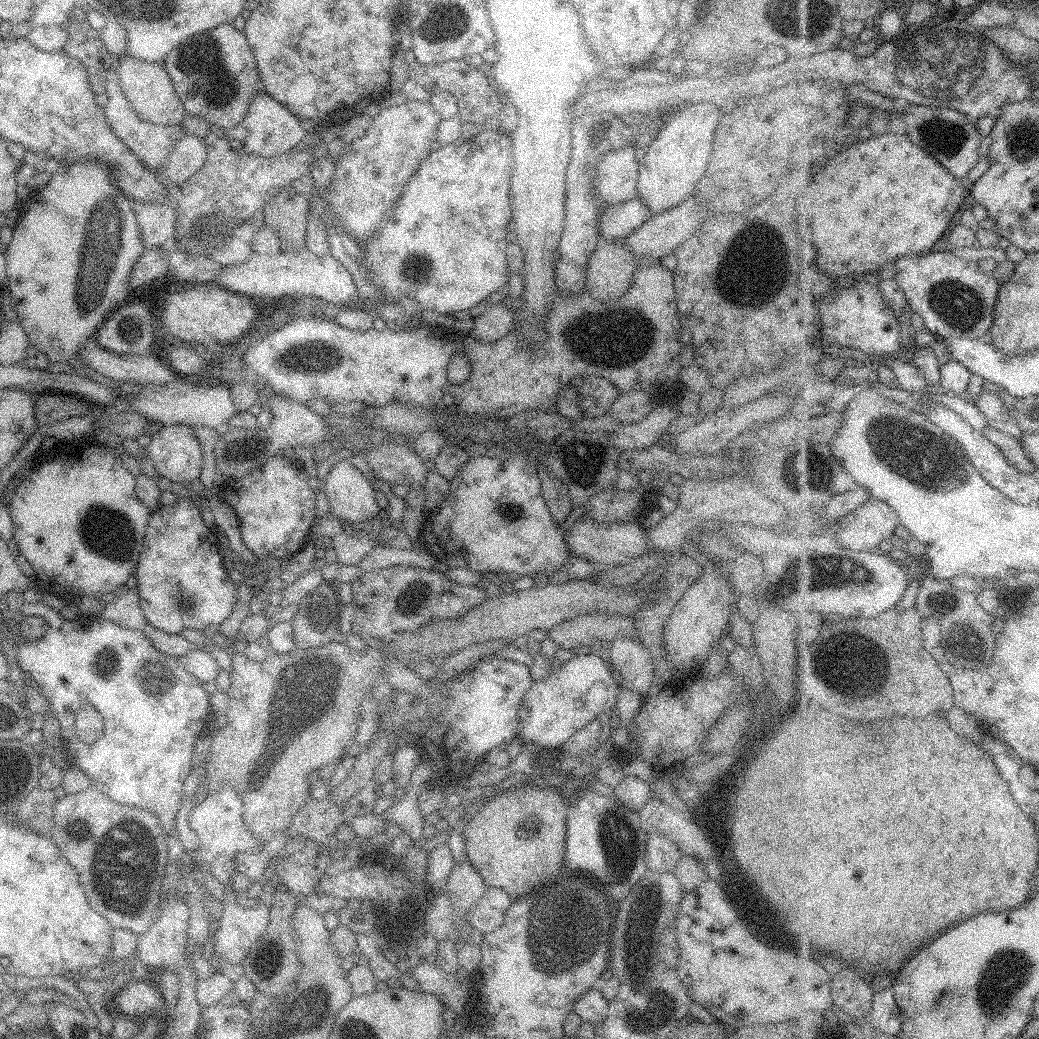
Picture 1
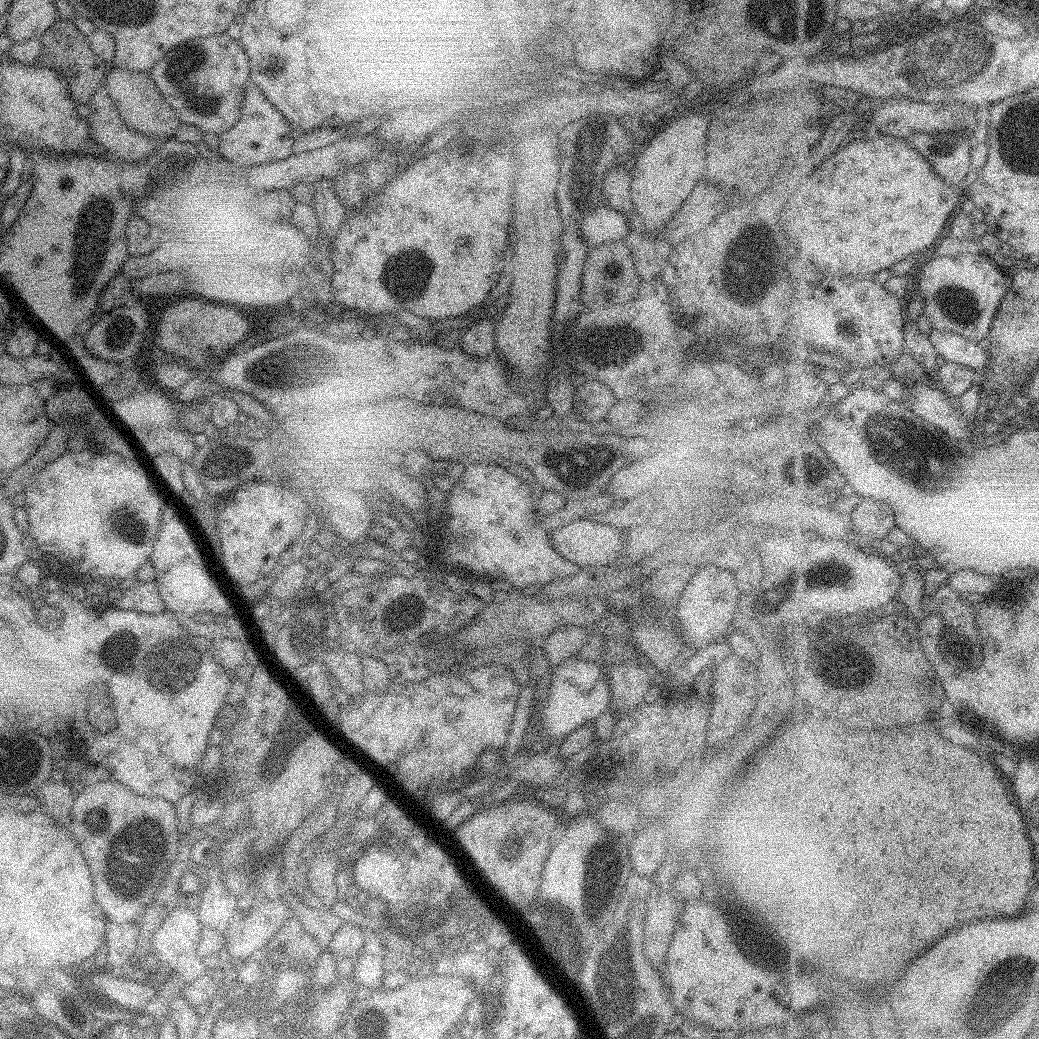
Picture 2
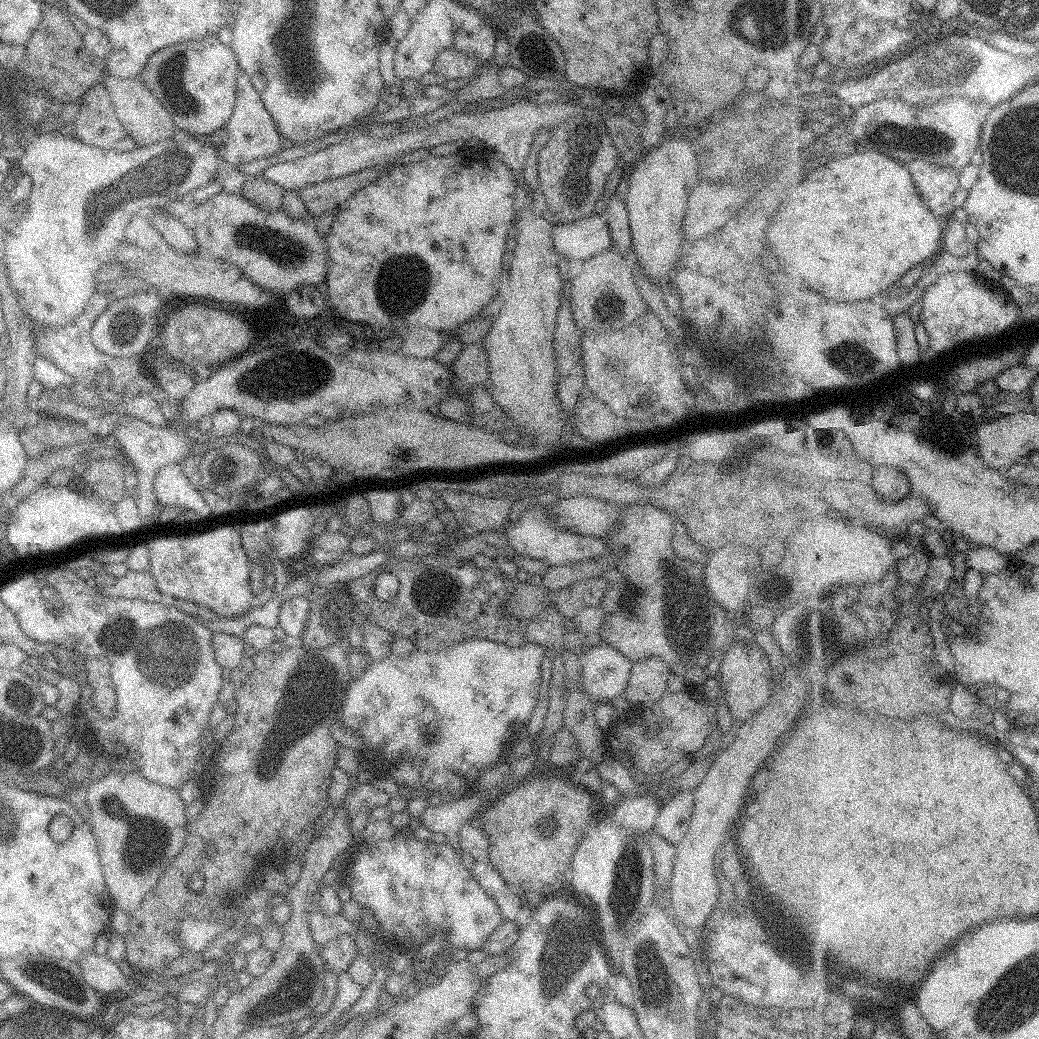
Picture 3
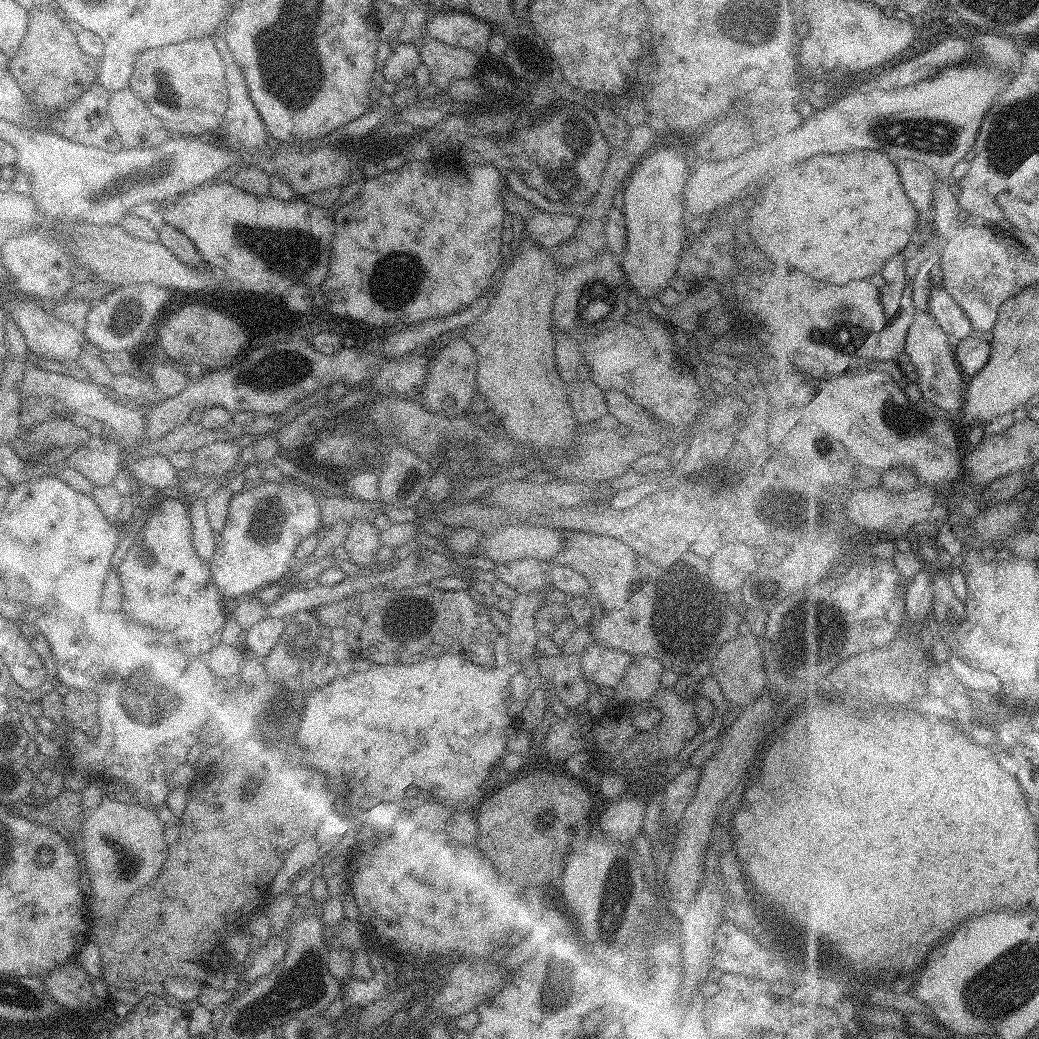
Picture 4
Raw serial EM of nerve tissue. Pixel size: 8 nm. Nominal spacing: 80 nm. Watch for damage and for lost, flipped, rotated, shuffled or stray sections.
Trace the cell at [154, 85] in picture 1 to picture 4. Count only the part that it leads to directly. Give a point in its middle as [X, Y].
[136, 126]

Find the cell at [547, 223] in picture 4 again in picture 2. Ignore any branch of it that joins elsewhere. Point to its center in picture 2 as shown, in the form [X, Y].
[602, 226]

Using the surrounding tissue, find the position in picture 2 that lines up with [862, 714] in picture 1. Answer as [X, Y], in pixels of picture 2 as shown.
[858, 717]

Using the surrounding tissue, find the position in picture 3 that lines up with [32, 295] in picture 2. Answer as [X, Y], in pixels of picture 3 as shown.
[34, 292]

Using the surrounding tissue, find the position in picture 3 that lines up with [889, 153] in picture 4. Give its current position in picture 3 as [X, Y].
[898, 161]

